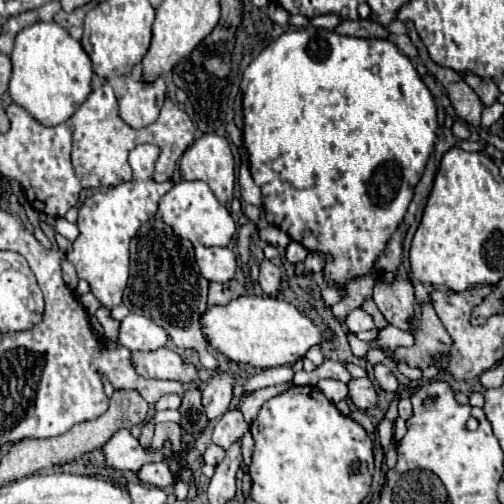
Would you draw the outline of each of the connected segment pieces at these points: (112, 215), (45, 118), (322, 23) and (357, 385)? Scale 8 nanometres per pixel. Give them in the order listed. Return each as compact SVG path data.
M140 144L130 152L130 166L132 166L134 178L130 182L108 188L104 192L96 192L80 206L80 214L76 222L80 234L74 240L72 252L66 254L66 258L74 264L78 278L86 280L90 284L90 292L102 302L96 316L100 324L104 326L106 336L114 342L116 342L116 330L120 322L110 318L108 310L112 306L122 304L122 292L126 288L128 268L130 268L128 244L144 222L154 220L156 210L158 210L158 200L172 188L170 182L158 184L152 178L158 156L160 156L160 148L154 144Z
M36 22L18 32L10 58L10 98L44 126L66 122L92 92L92 62L88 54L56 22Z
M328 14L317 16L316 18L314 18L314 20L312 20L312 22L316 24L316 27L333 30L334 26L336 26L336 24L340 22L340 20L338 20L338 15Z
M352 378L348 382L348 398L358 410L366 410L376 404L376 388L368 378Z

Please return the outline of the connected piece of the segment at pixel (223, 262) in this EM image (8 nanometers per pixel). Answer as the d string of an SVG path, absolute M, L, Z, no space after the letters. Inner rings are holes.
M196 246L196 264L208 282L230 282L236 274L236 256L230 248Z

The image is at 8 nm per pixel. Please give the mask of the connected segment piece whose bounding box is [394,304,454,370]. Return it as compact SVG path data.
M430 304L422 308L420 316L414 318L414 324L416 324L414 330L416 344L412 348L398 348L394 352L394 358L398 362L406 362L408 366L424 370L426 366L434 364L438 356L448 354L454 342Z

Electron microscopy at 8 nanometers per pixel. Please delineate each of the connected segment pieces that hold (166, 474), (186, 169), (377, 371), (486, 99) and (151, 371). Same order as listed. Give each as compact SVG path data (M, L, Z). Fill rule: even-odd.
M150 462L150 464L144 464L138 472L136 472L136 478L144 484L152 484L152 486L158 486L158 488L168 488L172 486L172 474L168 470L168 466L164 462Z
M204 134L180 158L182 180L202 180L220 204L228 204L234 192L234 158L224 136Z
M382 364L374 366L374 376L376 376L376 384L380 390L384 392L396 392L398 388L398 380L394 378L394 374L390 374L390 370Z
M464 72L462 76L468 82L468 86L478 94L478 98L482 100L484 106L492 106L498 100L500 92L498 92L498 86L492 78L480 78L480 76L474 76L470 72Z
M160 348L154 352L132 354L136 364L136 372L144 378L152 380L178 380L182 384L192 384L198 378L198 370L194 364L182 360L174 350Z

